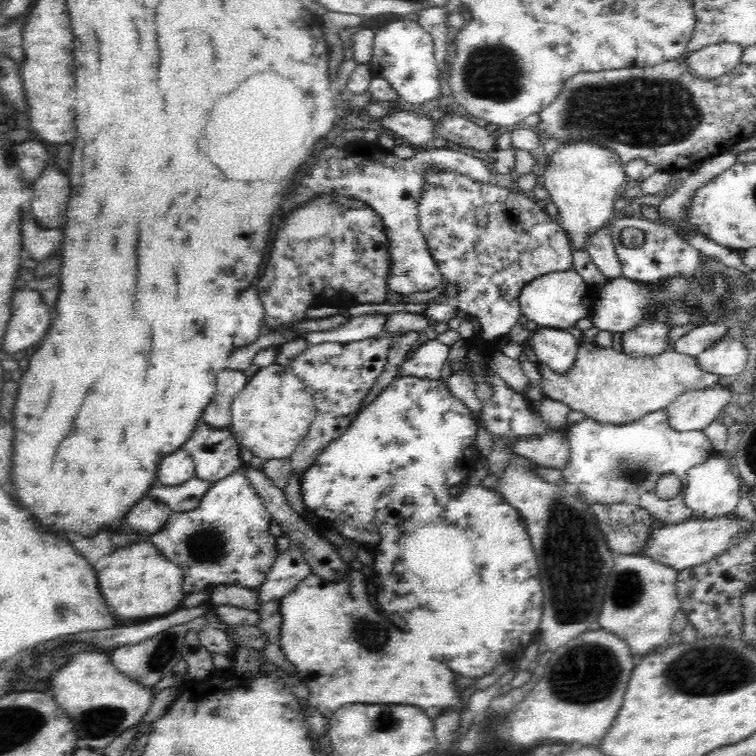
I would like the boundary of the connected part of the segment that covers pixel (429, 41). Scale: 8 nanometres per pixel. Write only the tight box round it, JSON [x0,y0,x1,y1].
[369,20,448,104]

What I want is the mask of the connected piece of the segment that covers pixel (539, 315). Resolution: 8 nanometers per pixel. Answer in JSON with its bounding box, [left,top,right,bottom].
[517,268,601,329]

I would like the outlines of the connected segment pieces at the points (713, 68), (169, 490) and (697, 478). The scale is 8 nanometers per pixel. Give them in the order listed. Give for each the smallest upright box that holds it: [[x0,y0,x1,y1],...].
[[684,42,745,78],[147,478,212,512],[683,453,742,518]]

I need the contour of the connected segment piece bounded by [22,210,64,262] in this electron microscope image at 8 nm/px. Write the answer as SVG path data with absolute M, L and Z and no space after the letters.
M28 210L28 218L22 228L22 234L26 240L24 248L26 248L26 252L30 253L29 258L38 262L54 256L54 252L62 246L64 232L38 227L30 214L31 212Z

